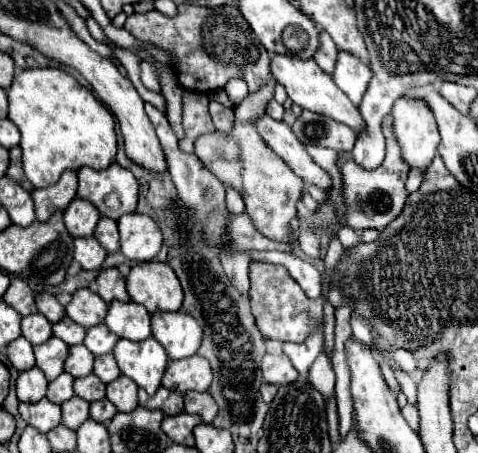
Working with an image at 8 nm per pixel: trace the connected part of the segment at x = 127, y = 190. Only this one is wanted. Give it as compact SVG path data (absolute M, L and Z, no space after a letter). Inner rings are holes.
M113 162L107 170L81 168L79 170L79 192L77 196L95 204L101 216L119 220L123 214L133 214L139 200L139 184L135 176ZM113 196L117 196L117 204Z

